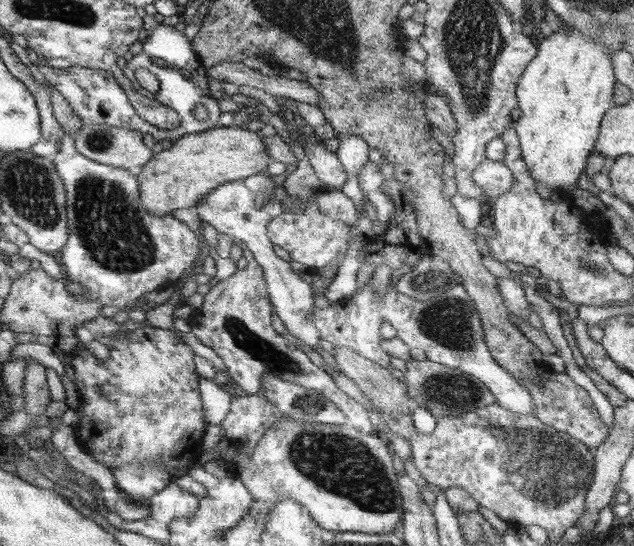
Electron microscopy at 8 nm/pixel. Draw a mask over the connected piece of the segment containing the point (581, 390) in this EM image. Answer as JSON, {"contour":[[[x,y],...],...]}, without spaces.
{"contour":[[[547,370],[540,375],[540,379],[532,379],[532,381],[518,379],[517,381],[531,391],[536,408],[534,415],[547,425],[560,432],[570,433],[592,449],[603,445],[610,436],[610,426],[600,417],[590,393],[582,385],[575,383],[566,372],[557,373],[557,371]]]}

